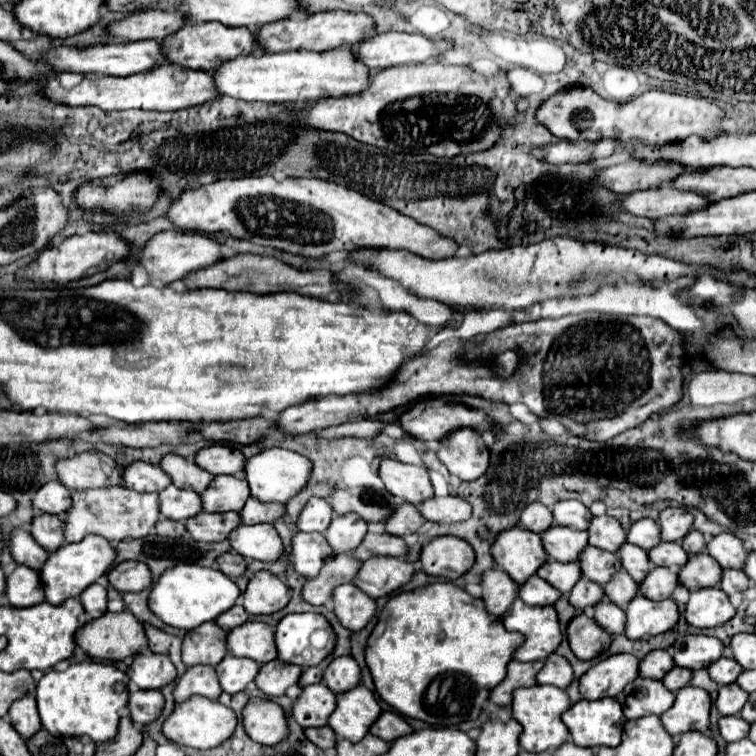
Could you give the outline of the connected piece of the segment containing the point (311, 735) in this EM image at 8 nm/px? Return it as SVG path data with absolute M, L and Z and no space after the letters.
M328 725L326 727L318 727L318 729L306 729L304 733L314 745L318 745L324 751L332 749L336 745L336 733Z

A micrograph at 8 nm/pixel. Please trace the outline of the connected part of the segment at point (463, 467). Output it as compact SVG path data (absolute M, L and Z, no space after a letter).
M458 429L438 443L438 457L462 481L476 481L486 473L490 451L474 429Z

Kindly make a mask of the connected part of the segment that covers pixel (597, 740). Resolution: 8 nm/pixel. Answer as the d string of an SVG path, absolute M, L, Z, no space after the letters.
M598 699L572 705L562 715L572 741L580 747L616 747L622 741L622 725L626 717L618 699Z

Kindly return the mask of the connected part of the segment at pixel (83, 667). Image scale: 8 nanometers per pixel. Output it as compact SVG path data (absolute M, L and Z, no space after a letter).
M82 661L66 671L48 671L38 681L36 701L40 719L46 731L64 737L88 735L94 743L104 743L116 737L120 709L128 703L128 675L114 665L98 661Z

